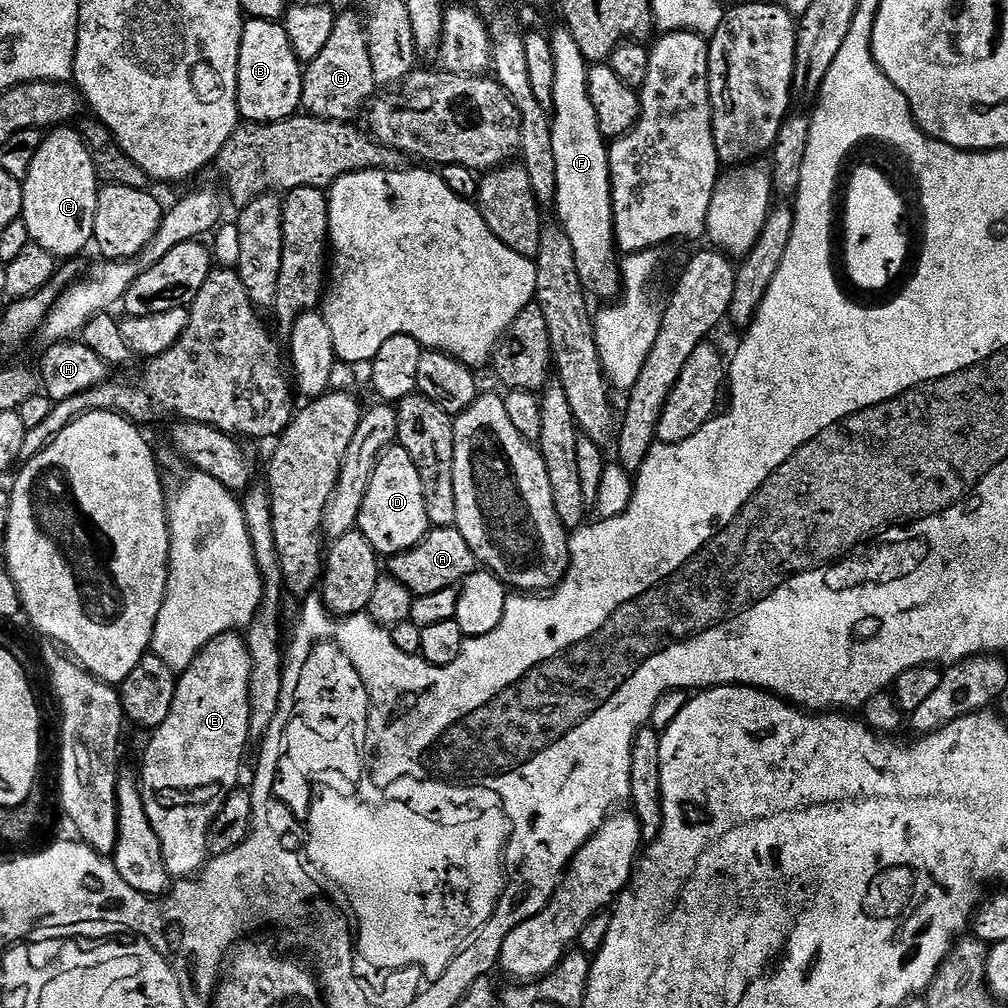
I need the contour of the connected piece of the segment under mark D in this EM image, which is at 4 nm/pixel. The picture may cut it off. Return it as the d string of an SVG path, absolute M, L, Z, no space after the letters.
M393 446L381 454L366 498L362 498L356 526L384 558L416 548L428 537L430 525L426 518L426 498L422 498L422 478L418 478L418 470L404 448Z

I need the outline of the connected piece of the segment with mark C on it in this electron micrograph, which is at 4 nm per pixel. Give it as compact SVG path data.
M61 126L51 129L45 135L42 146L38 146L38 154L34 158L30 170L23 178L24 186L24 224L28 227L29 241L57 258L76 258L87 244L94 240L94 218L98 210L98 194L102 187L96 178L94 162L88 149L87 139L75 127Z

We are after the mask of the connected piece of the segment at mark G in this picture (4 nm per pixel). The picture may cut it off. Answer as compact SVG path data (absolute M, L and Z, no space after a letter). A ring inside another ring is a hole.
M340 12L334 22L334 31L330 34L326 47L318 58L307 61L304 68L304 102L303 111L310 116L317 116L319 120L333 120L334 122L352 122L356 115L363 113L369 107L370 101L377 95L378 85L374 78L374 69L370 66L370 46L366 20L356 12Z

